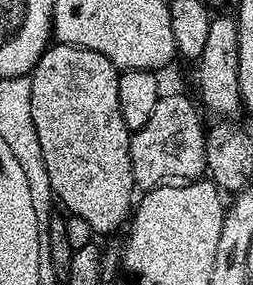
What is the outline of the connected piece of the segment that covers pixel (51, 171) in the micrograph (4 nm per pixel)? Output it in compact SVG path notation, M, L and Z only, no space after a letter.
M58 43L47 46L46 52L28 76L32 85L32 125L36 125L36 137L40 141L40 153L53 198L57 202L59 199L69 214L88 221L95 236L110 235L121 227L123 230L136 203L136 184L130 156L132 132L124 125L124 117L120 117L119 74L118 68L108 61L108 57L92 49Z

